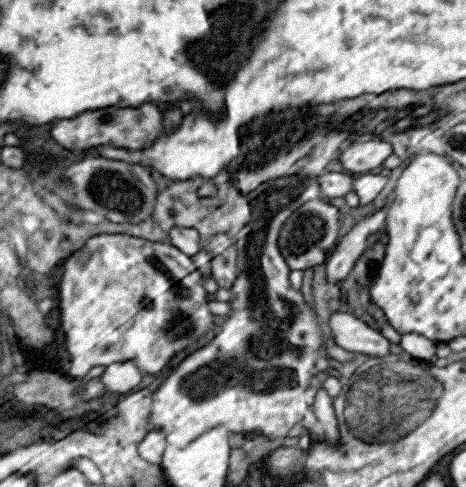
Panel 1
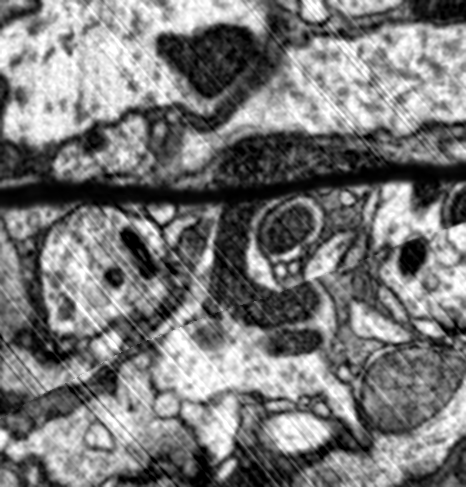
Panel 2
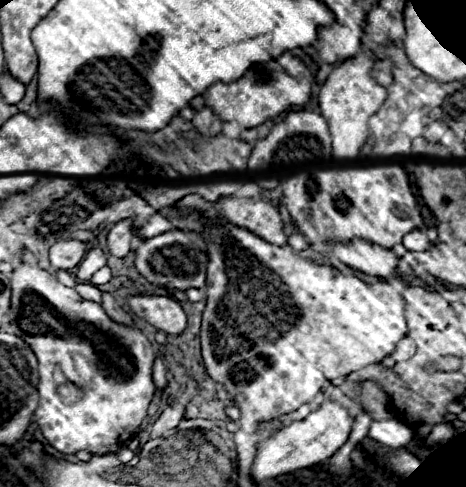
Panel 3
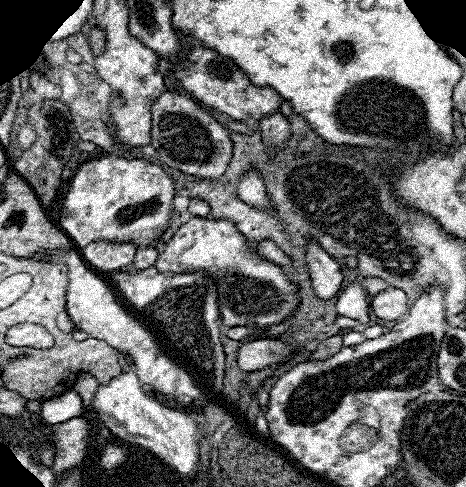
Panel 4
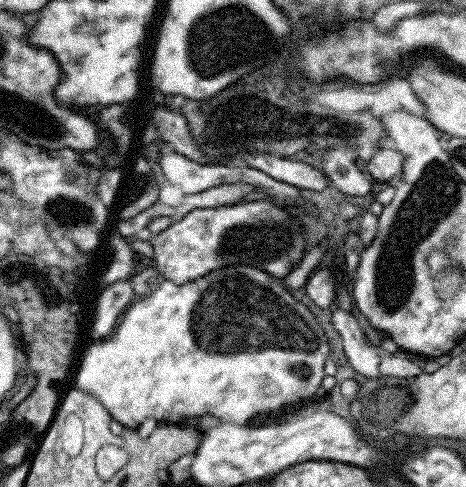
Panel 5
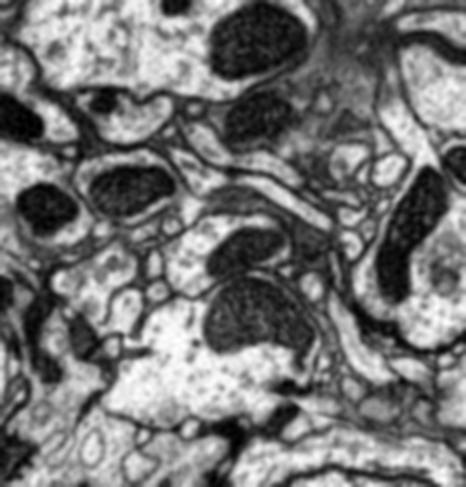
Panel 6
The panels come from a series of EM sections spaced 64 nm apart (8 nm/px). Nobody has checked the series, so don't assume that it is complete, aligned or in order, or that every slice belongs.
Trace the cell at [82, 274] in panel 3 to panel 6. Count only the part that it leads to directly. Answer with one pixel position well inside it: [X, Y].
[348, 157]

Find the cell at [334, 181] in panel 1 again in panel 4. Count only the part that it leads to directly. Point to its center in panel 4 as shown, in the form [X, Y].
[326, 276]

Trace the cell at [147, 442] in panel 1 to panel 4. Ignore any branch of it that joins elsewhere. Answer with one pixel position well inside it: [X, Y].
[63, 322]

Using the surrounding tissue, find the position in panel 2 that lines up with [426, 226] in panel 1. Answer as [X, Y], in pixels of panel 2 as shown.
[411, 231]

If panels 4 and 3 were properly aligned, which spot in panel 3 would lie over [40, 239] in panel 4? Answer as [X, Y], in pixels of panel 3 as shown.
[444, 264]

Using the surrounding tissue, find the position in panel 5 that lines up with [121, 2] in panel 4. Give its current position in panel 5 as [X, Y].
[3, 128]

